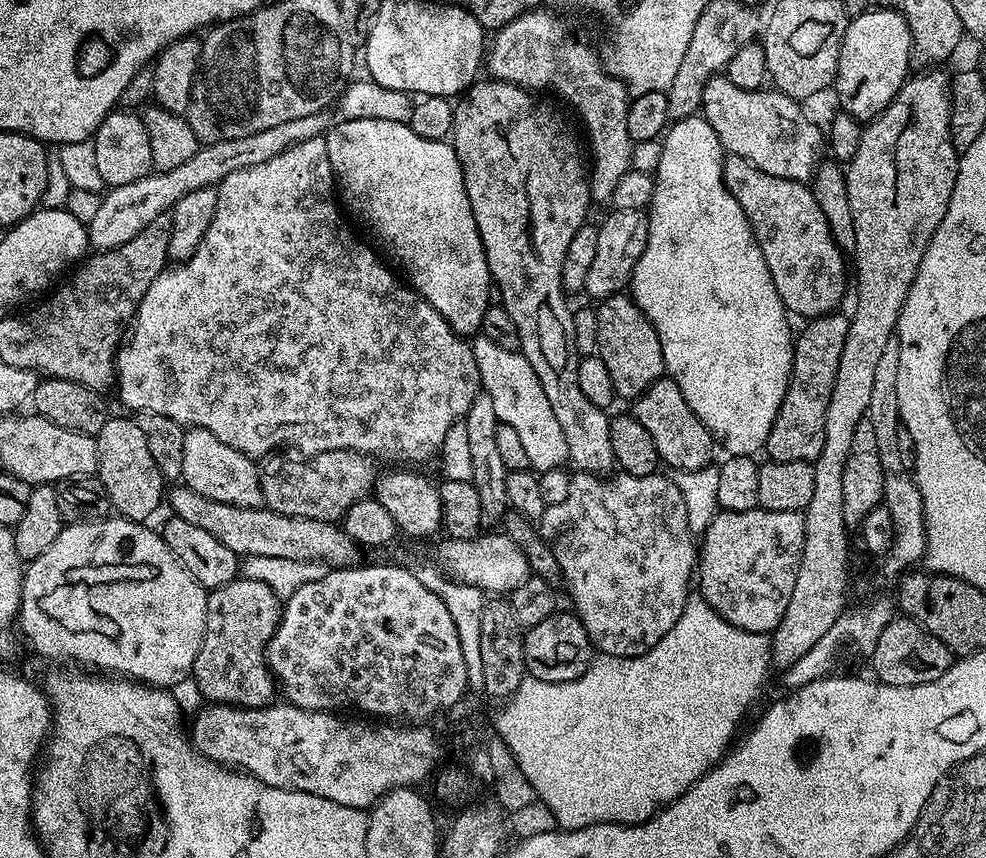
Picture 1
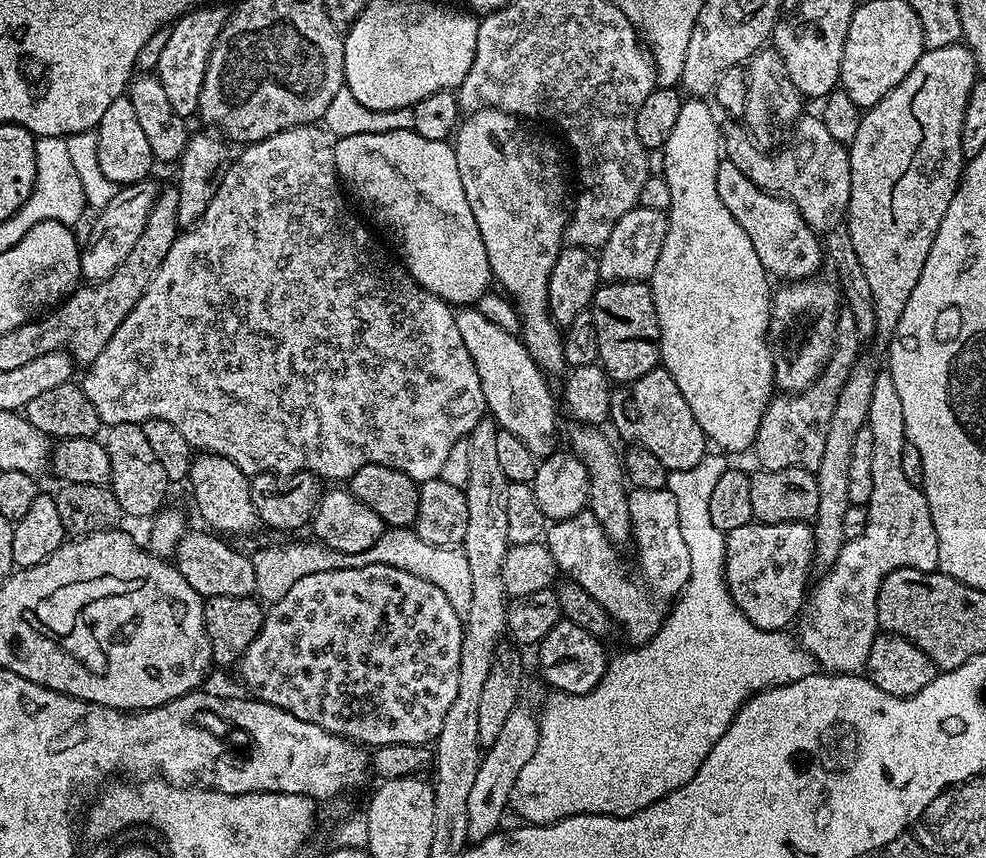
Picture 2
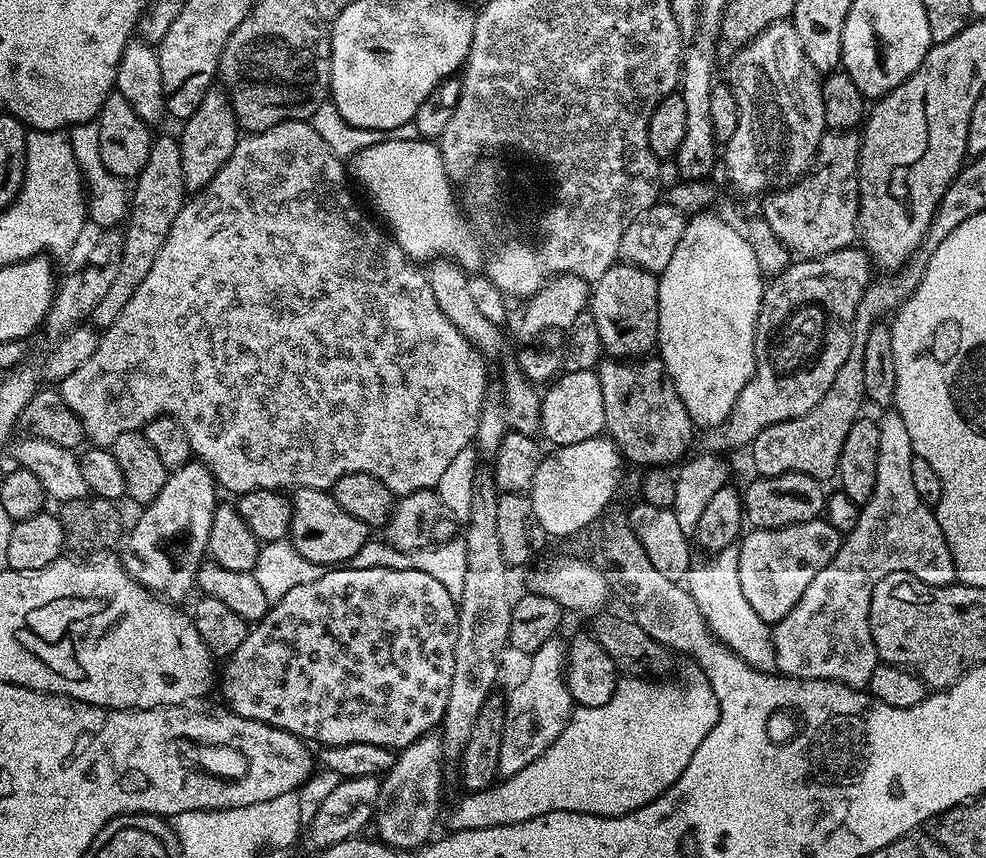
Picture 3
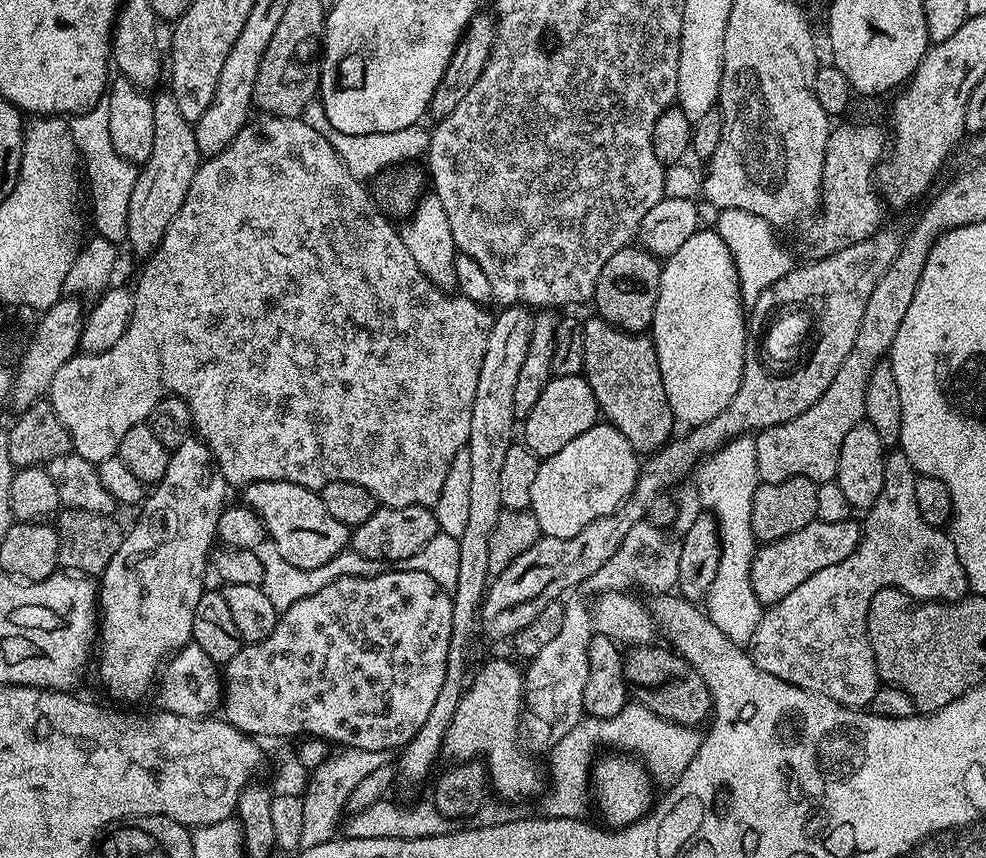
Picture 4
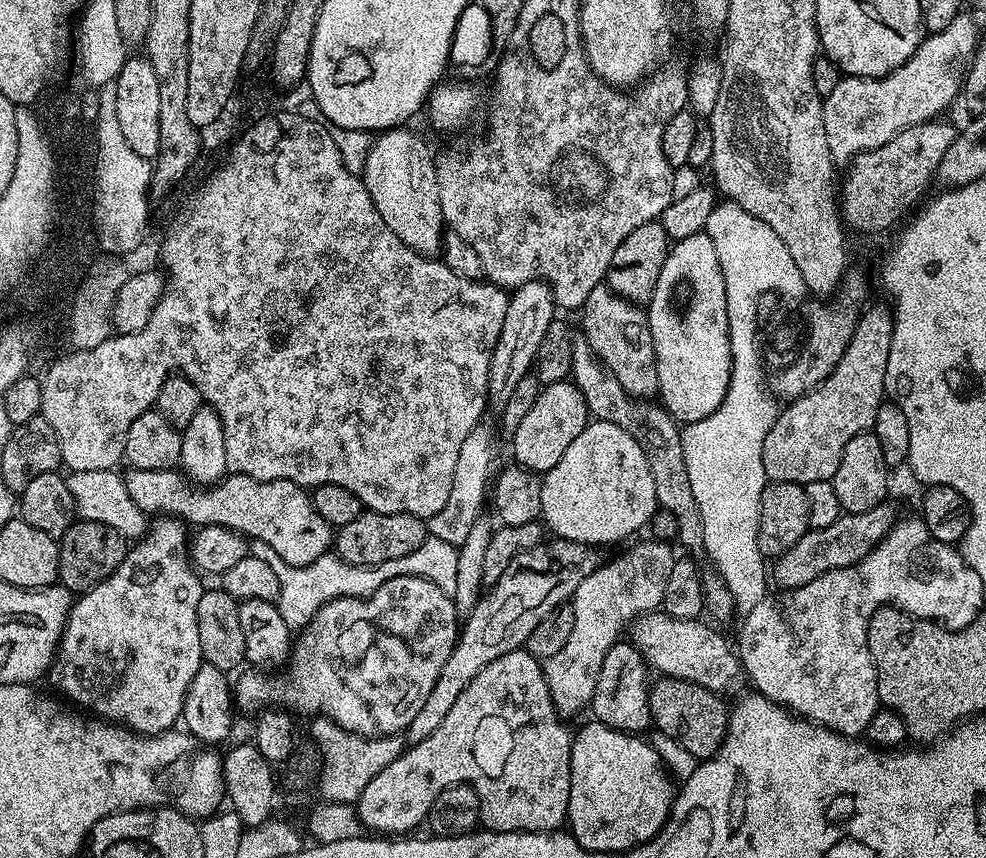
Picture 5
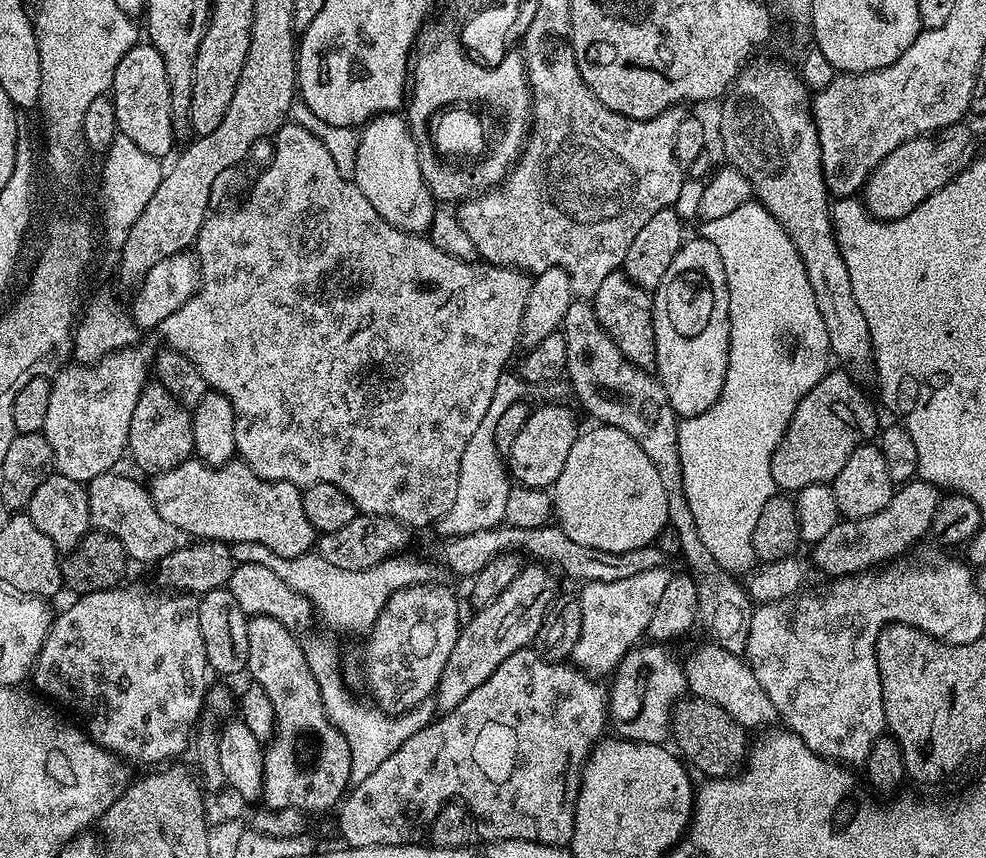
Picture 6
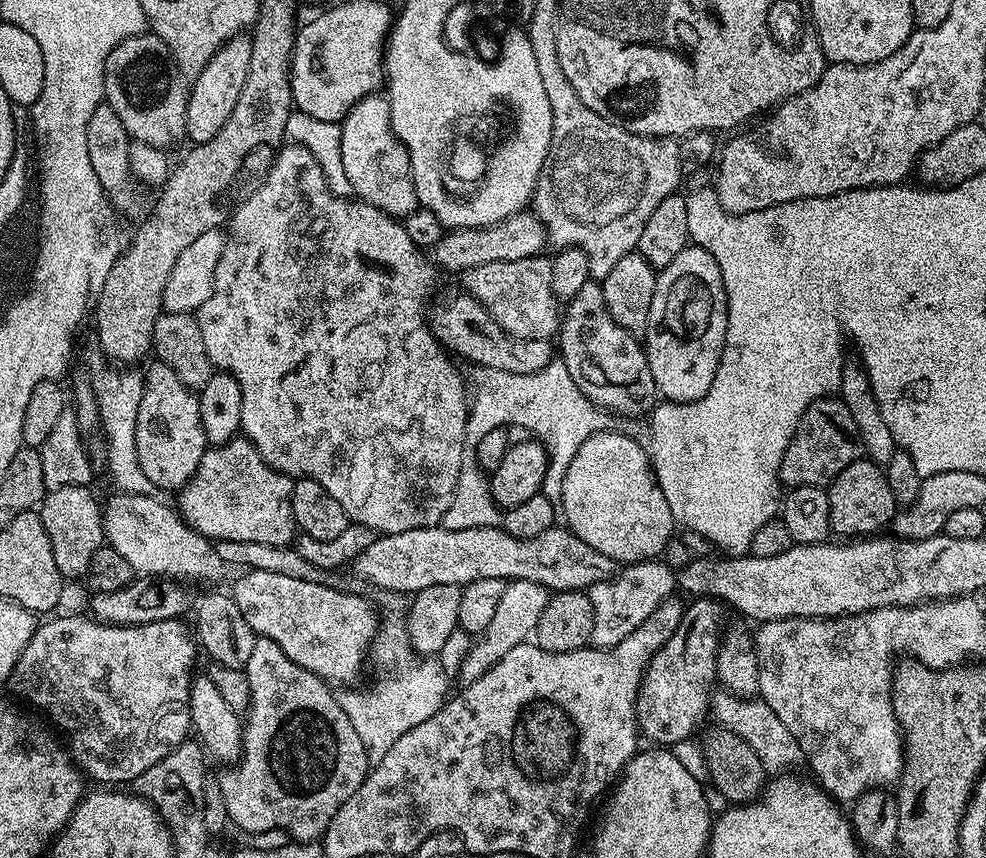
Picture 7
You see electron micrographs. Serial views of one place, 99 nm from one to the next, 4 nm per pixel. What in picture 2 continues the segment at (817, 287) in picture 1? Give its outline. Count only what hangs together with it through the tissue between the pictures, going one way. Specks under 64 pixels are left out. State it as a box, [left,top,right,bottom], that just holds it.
[714,158,826,282]

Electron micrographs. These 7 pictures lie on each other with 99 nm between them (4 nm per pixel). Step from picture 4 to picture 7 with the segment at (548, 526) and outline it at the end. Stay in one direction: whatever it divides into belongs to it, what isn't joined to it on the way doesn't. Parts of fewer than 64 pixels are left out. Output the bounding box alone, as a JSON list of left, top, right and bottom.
[560,428,676,566]

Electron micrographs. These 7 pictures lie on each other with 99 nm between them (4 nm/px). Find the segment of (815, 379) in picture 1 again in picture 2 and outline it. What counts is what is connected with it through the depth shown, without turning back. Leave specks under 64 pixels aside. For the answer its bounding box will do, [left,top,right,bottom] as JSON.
[754,306,862,472]

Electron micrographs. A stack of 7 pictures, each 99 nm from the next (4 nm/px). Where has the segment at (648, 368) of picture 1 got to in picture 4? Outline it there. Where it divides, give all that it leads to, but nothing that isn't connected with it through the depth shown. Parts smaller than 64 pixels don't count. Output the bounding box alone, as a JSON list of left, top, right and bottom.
[595,246,661,333]

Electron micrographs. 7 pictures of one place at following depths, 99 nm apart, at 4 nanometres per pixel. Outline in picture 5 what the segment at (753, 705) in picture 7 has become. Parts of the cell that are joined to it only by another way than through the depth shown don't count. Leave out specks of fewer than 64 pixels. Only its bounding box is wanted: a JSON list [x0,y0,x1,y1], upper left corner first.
[630,610,742,694]

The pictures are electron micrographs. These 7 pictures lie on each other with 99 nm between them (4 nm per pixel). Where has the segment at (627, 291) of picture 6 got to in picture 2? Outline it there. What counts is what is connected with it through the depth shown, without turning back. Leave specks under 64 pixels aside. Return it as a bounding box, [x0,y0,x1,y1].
[608,366,710,473]

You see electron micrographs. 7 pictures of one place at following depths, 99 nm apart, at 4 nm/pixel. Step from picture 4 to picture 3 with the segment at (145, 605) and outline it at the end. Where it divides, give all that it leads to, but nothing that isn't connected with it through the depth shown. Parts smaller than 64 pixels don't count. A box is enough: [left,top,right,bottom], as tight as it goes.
[123,462,218,602]

